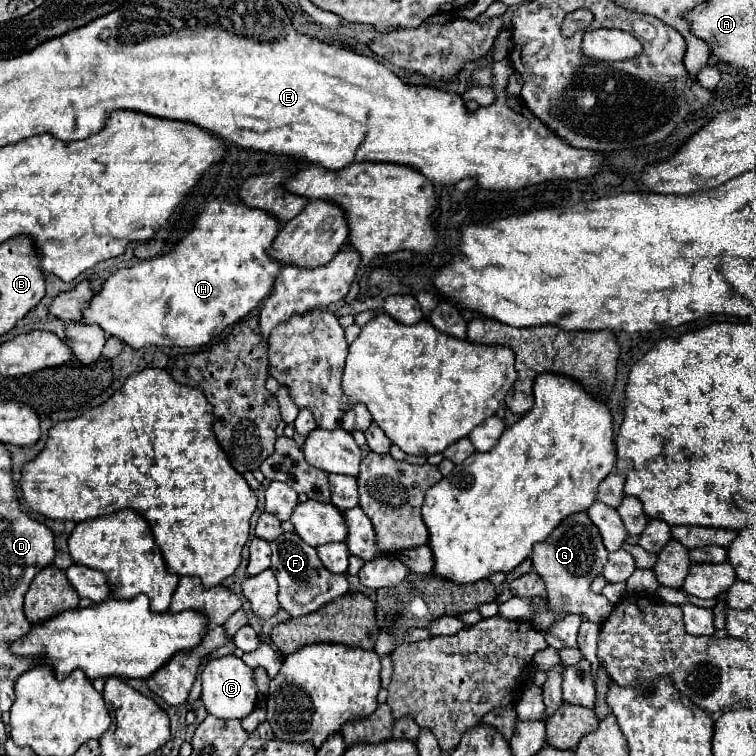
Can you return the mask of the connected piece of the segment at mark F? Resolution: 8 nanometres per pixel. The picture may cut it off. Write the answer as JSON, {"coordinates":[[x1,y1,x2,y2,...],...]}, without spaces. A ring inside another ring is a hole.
{"coordinates":[[283,533,279,539,271,541,271,549,273,549,271,569,275,571,277,579,281,581,281,599,293,601,293,609,289,609,291,617,313,613,313,611,321,609,323,605,349,593,347,575,343,575,343,573,333,575,331,571,327,571,321,565,317,551,311,545,307,545,297,533],[293,585,295,585,295,593,293,593]]}

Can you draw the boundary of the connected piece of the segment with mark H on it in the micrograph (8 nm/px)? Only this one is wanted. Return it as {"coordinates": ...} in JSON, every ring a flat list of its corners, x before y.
{"coordinates":[[209,201,203,213,197,217,195,227,167,255,115,271,83,309,81,323,97,323,105,333,119,337,133,349,141,349,145,345,207,345,225,327,247,317,271,291,281,265,265,253,277,233,279,223,275,223,275,219,269,215,263,215,263,211,251,211,241,203]]}

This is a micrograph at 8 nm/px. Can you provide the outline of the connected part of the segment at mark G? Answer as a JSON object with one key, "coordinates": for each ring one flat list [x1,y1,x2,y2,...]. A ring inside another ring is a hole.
{"coordinates":[[579,511,575,515,569,515,565,521,561,521,553,533,549,535,547,541,537,543,533,547,533,569,541,575,541,579,547,585,547,603,549,609,545,613,539,613,535,617,535,623,539,631,551,629,553,623,563,619,567,613,579,613,595,623,603,623,607,619,613,603,605,599,603,595,597,595,591,591,591,581,593,577,601,575,603,565,607,563,607,549,601,541,599,529,593,525,589,515,585,511]]}

